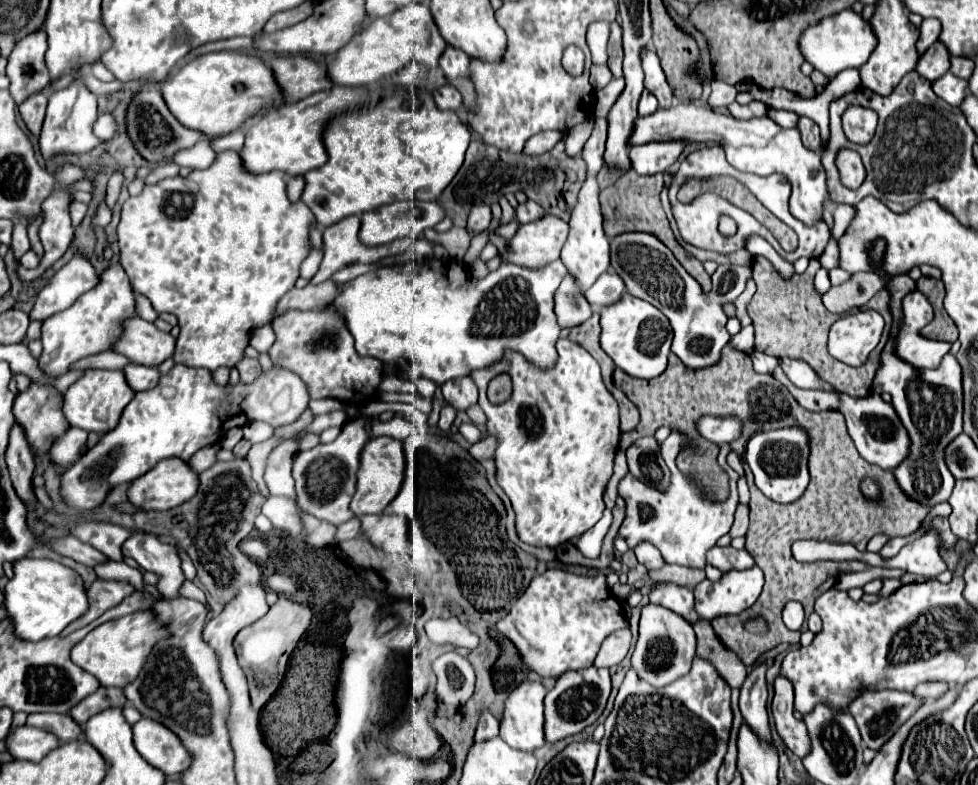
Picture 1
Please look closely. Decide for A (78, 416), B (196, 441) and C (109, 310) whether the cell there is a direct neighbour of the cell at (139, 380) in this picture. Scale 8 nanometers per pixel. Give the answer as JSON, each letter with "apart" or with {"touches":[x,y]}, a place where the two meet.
{"A":{"touches":[126,382]},"B":{"touches":[151,387]},"C":"apart"}

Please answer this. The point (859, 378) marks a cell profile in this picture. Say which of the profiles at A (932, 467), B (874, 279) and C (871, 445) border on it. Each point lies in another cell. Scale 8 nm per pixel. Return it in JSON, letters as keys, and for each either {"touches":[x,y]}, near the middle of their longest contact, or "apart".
{"A":{"touches":[889,336]},"B":{"touches":[828,309]},"C":{"touches":[855,396]}}

